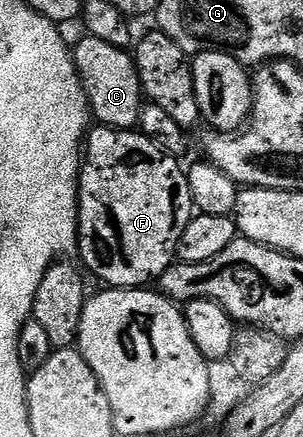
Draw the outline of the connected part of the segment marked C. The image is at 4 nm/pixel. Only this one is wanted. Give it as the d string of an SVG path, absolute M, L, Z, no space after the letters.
M83 36L78 43L73 43L74 66L78 70L78 78L86 93L86 99L90 101L90 113L93 121L99 126L110 126L114 130L133 130L138 126L144 105L142 81L138 75L138 65L133 57L125 49L114 47L104 40L91 36Z

